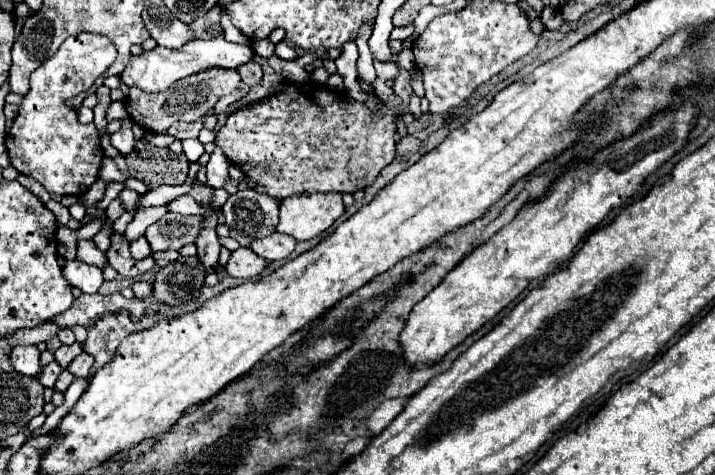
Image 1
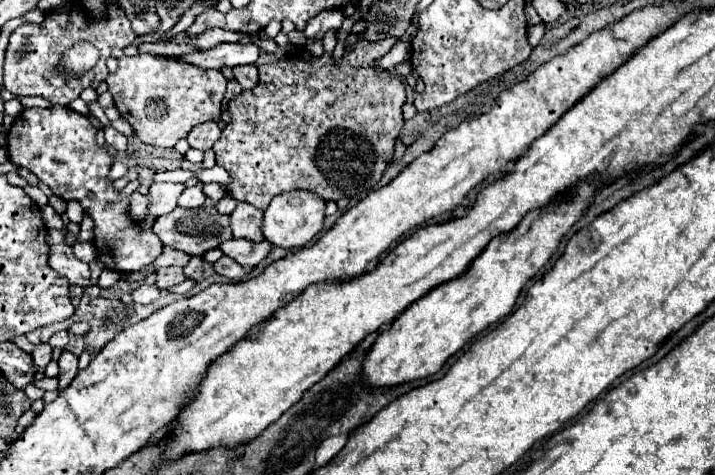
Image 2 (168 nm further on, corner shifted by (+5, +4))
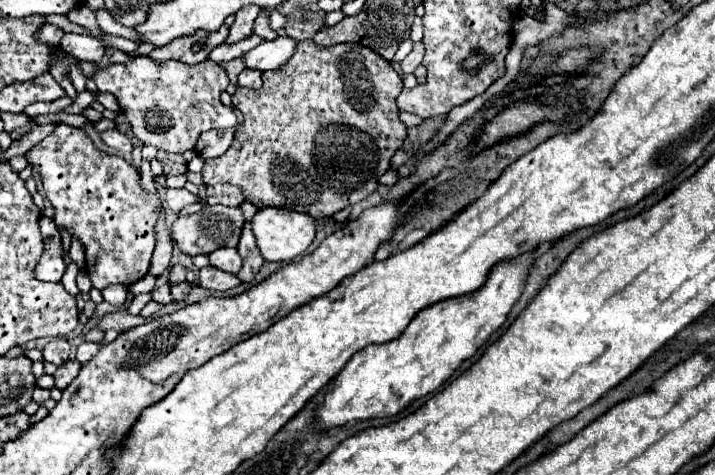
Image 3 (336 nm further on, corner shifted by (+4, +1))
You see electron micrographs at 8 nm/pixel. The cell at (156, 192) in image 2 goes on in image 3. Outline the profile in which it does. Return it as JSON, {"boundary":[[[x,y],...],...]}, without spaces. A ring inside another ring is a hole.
{"boundary":[[[180,188],[180,190],[168,190],[166,192],[166,202],[168,202],[168,206],[178,214],[184,206],[188,206],[188,204],[194,204],[194,202],[202,202],[202,198],[200,196],[196,196],[196,194],[190,194],[186,188]]]}

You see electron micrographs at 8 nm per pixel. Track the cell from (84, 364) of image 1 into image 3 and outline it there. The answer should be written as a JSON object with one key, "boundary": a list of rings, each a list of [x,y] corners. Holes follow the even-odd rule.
{"boundary":[[[68,360],[66,364],[58,366],[58,370],[56,370],[56,374],[54,374],[54,378],[56,378],[56,388],[58,388],[58,390],[64,390],[64,388],[78,376],[78,372],[80,372],[80,362],[76,362],[76,360]]]}

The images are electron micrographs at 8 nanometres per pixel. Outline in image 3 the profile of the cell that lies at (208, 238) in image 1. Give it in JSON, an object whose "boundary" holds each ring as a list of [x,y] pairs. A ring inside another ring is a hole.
{"boundary":[[[180,282],[180,284],[172,284],[170,286],[170,294],[172,294],[172,302],[182,302],[190,292],[190,284],[188,282]]]}

